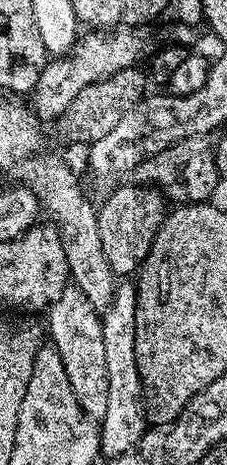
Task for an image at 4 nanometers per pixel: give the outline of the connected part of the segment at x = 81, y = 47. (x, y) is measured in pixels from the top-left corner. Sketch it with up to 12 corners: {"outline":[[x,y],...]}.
{"outline":[[147,26],[83,32],[30,93],[42,123],[156,49]]}

